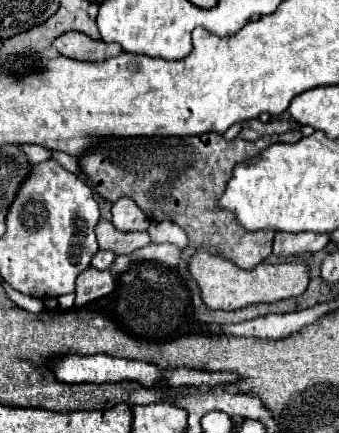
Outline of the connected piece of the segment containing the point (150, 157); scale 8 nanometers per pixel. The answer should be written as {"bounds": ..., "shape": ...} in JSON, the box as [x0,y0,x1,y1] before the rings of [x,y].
{"bounds":[81,133,301,269],"shape":[[[203,133],[203,135],[193,135],[193,137],[133,137],[133,139],[107,139],[103,145],[99,145],[99,149],[91,149],[91,153],[85,153],[81,157],[81,169],[83,175],[87,177],[89,185],[93,185],[93,189],[107,201],[115,203],[121,197],[129,197],[133,199],[143,213],[147,213],[147,217],[151,221],[173,221],[177,223],[181,229],[185,229],[185,233],[189,235],[189,245],[191,247],[201,247],[201,243],[211,243],[215,247],[219,247],[221,255],[229,261],[233,261],[235,265],[243,267],[243,269],[253,269],[255,265],[259,265],[261,261],[265,261],[271,253],[273,253],[273,237],[275,231],[273,229],[263,229],[263,231],[247,231],[243,229],[235,215],[231,211],[225,211],[217,205],[217,201],[221,199],[227,181],[233,175],[233,169],[237,163],[251,159],[255,155],[259,155],[263,149],[267,149],[269,145],[281,143],[281,141],[299,141],[301,133],[283,133],[283,135],[265,135],[257,141],[245,141],[245,139],[233,139],[227,141],[223,139],[223,135],[219,133]]]}

